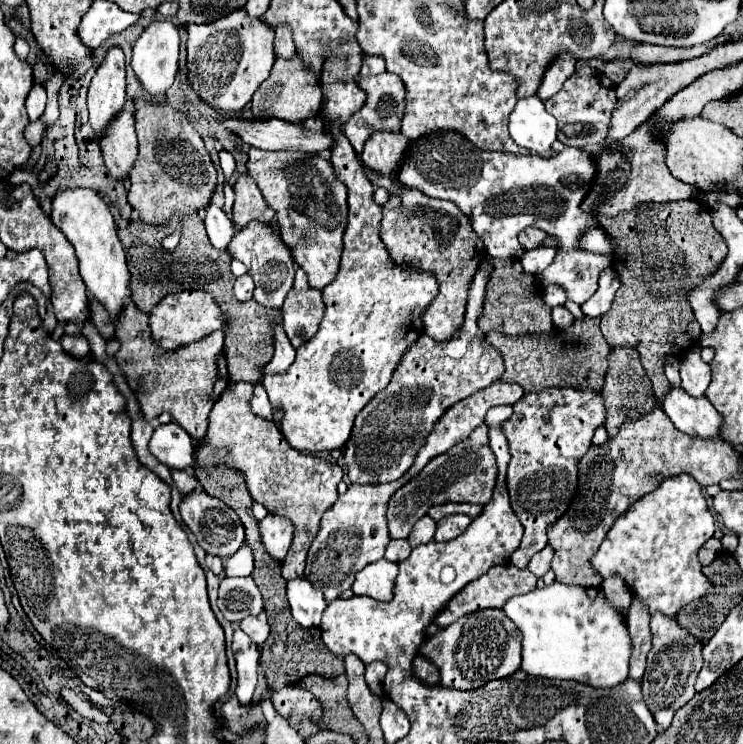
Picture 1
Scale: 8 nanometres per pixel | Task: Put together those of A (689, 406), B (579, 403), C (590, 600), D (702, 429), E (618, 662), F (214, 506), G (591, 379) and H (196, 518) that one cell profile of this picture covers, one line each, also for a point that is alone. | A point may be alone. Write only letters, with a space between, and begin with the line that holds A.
A D
B
C E
F H
G

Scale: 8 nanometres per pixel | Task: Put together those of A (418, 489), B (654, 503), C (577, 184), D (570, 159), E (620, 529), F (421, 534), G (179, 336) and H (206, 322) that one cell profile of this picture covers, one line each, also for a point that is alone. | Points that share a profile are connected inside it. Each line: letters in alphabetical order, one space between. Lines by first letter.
A
B E
C D
F
G H

